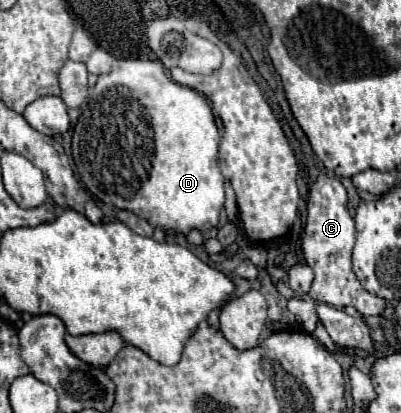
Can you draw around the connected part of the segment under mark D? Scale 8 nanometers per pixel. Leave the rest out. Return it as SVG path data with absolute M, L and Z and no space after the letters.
M151 56L115 58L113 70L109 74L99 76L95 88L91 90L87 106L81 112L81 118L79 118L75 132L73 132L73 158L75 158L75 166L79 170L79 176L85 184L85 188L93 196L97 196L101 202L113 204L119 210L129 210L129 212L145 218L153 228L163 228L165 232L171 232L171 234L187 234L195 228L199 232L205 232L205 230L211 230L219 224L219 214L225 204L225 182L223 182L223 176L221 176L219 164L217 164L217 146L219 146L219 130L217 130L215 116L213 116L213 110L211 110L211 104L207 102L207 98L193 88L187 88L187 86L181 86L181 84L169 80L163 64Z

